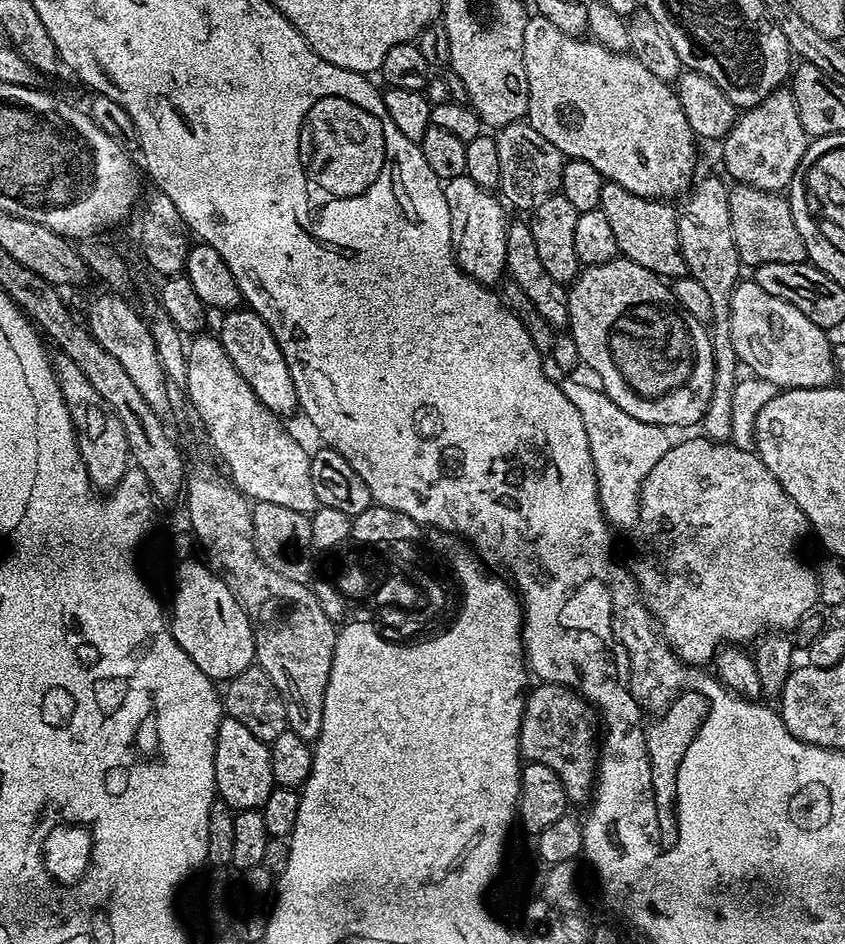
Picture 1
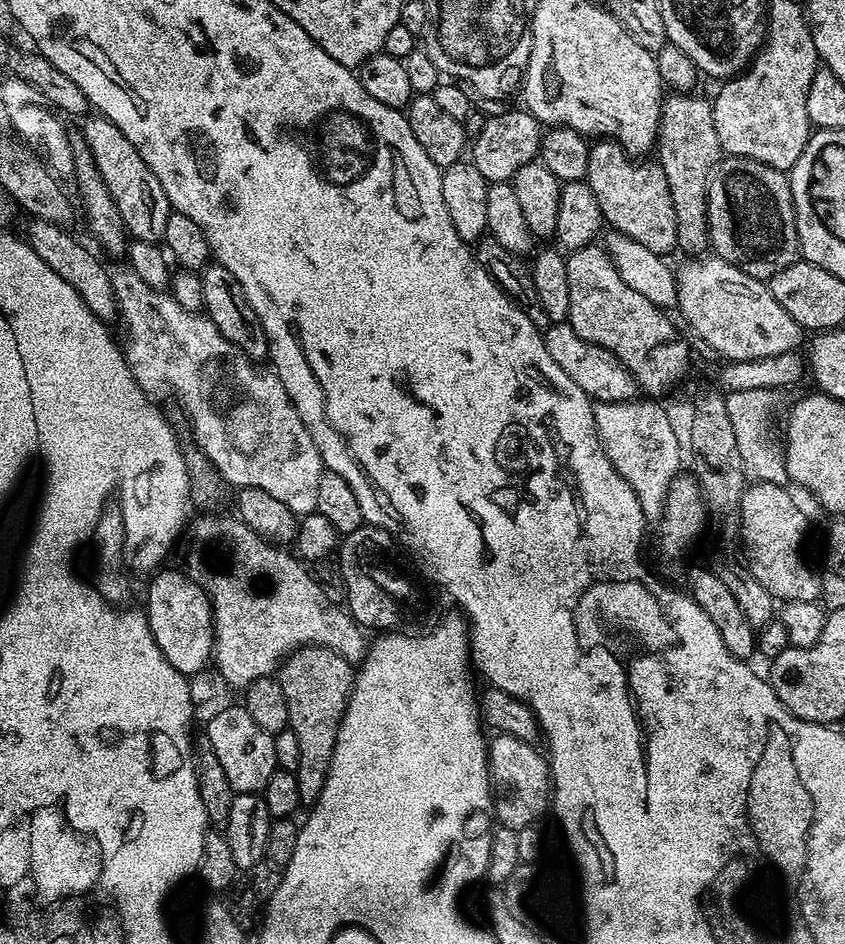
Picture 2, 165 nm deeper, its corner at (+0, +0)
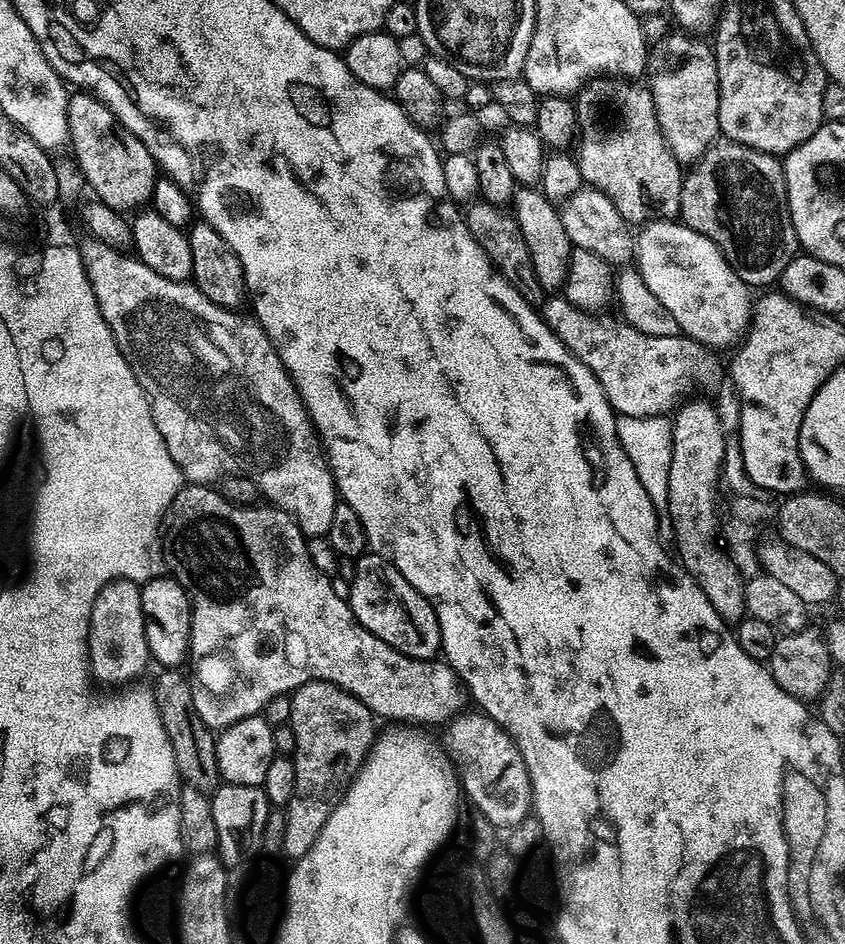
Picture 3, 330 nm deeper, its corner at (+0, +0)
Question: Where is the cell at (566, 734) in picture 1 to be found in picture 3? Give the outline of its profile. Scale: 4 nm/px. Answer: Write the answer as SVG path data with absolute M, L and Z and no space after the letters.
M188 482L178 490L178 494L164 515L162 523L163 567L182 586L182 590L188 595L188 601L192 607L192 621L190 622L188 638L190 664L192 660L192 674L190 673L190 676L196 687L193 694L194 706L206 727L211 730L223 730L242 718L259 716L263 713L264 707L274 698L287 696L302 687L303 684L310 683L311 680L325 680L342 690L346 690L351 696L361 700L376 718L385 716L388 720L413 720L416 724L436 724L439 720L441 722L447 721L449 717L459 713L465 707L466 689L460 683L458 673L443 659L415 660L390 646L386 646L386 642L382 642L382 638L374 638L374 634L370 634L370 630L366 630L358 621L352 619L352 610L348 607L348 601L338 598L338 594L334 594L334 586L329 573L320 572L319 566L312 561L312 556L308 553L309 541L300 528L300 521L291 512L287 512L285 508L271 502L258 503L235 504L226 498L222 498L215 487Z

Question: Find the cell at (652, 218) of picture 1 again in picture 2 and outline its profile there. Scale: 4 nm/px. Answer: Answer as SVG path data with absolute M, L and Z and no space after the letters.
M600 138L590 147L587 181L590 190L594 190L594 198L598 198L598 210L602 210L605 225L611 231L626 234L626 238L634 238L634 242L646 246L646 250L667 257L668 251L677 247L678 222L674 218L674 202L659 163L644 162L629 156L615 140Z

